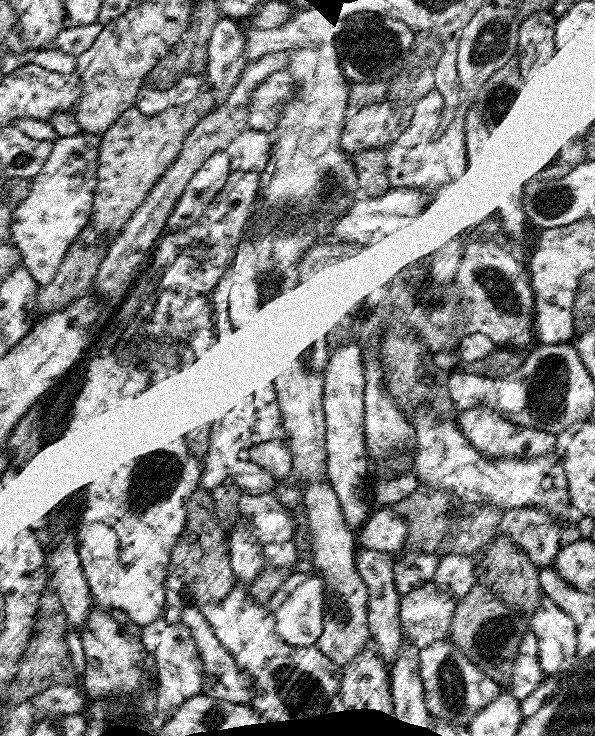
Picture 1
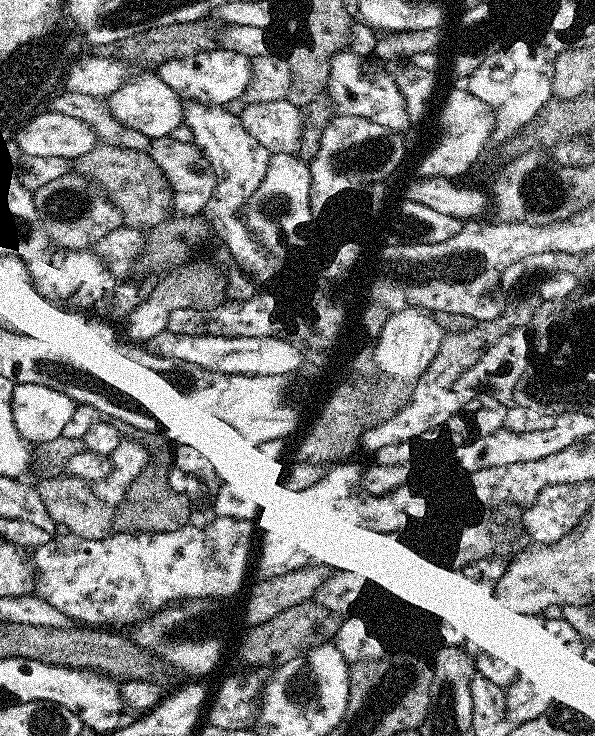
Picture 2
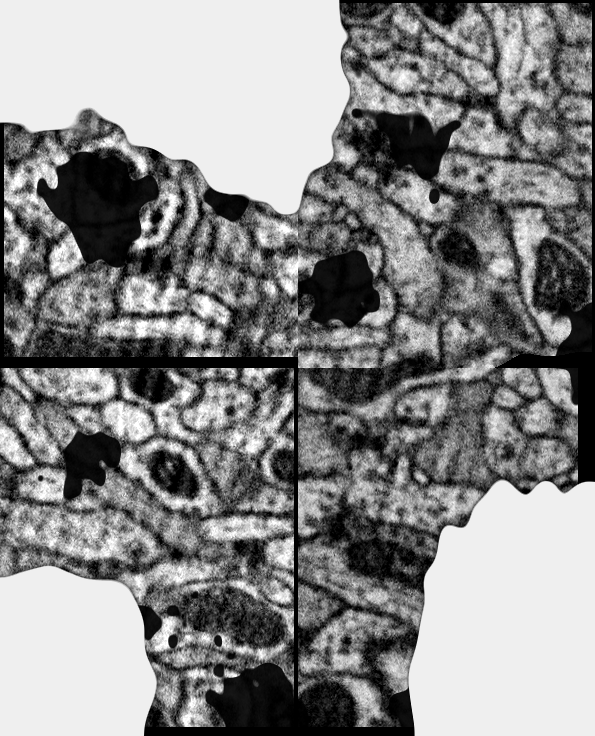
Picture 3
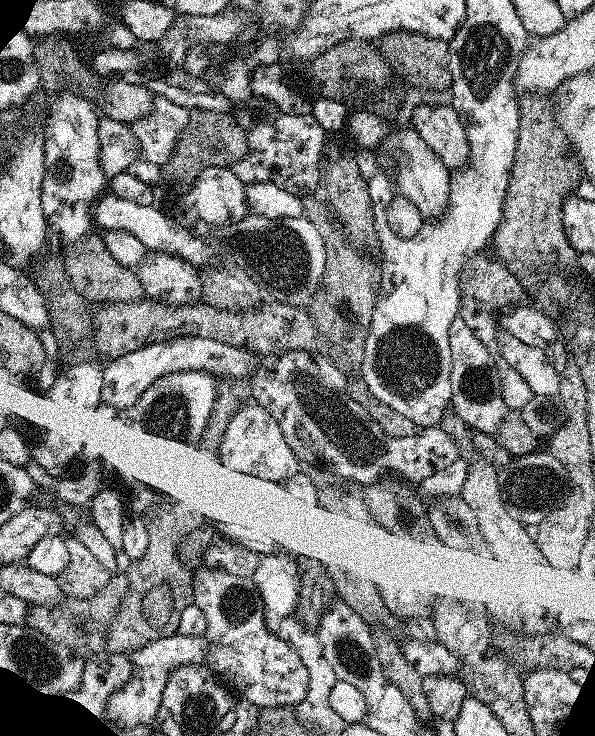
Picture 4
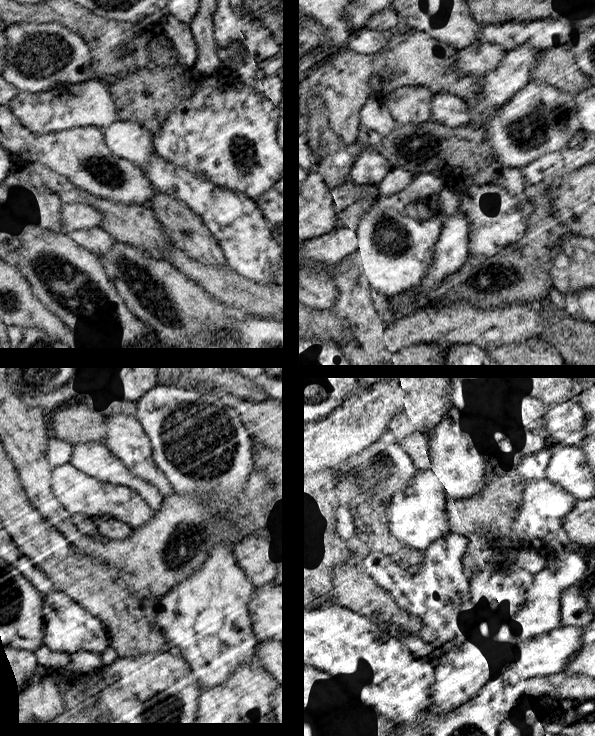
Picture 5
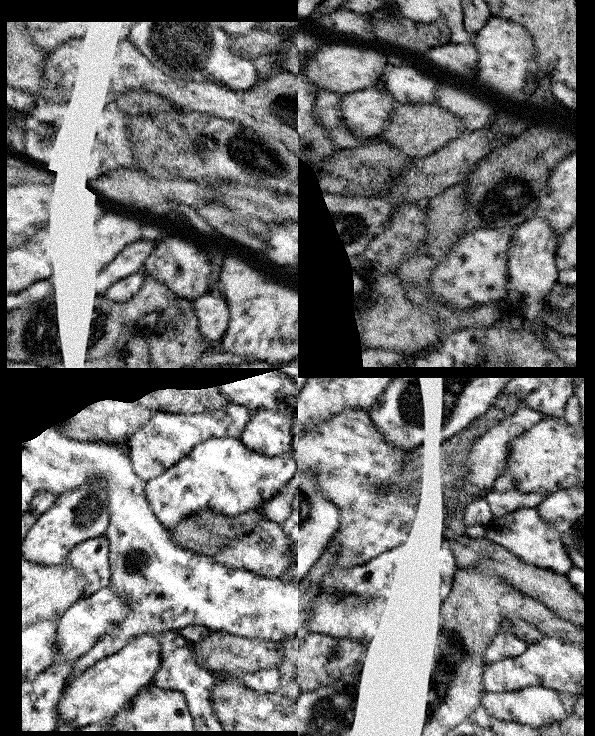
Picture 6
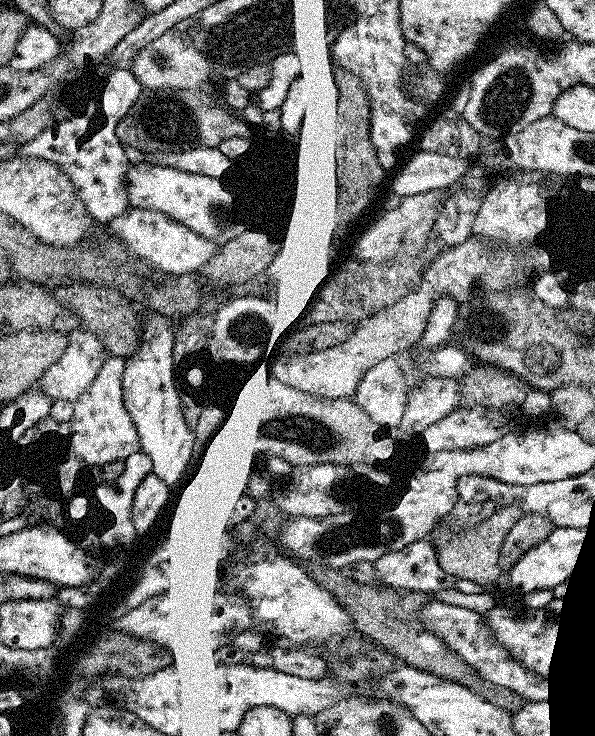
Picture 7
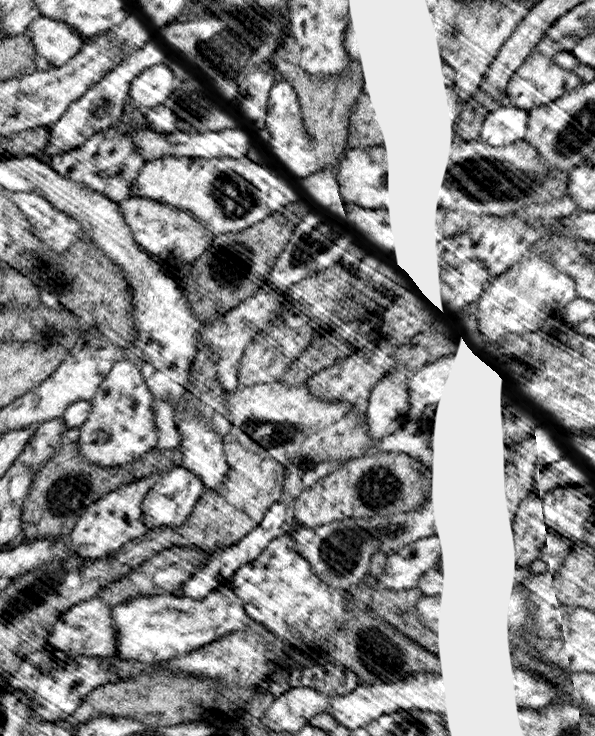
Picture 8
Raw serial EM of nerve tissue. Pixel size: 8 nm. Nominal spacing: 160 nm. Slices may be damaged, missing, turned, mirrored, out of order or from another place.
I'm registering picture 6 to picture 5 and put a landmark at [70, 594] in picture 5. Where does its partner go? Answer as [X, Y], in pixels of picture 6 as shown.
[521, 569]

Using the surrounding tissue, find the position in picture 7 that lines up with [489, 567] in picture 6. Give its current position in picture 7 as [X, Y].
[474, 554]

